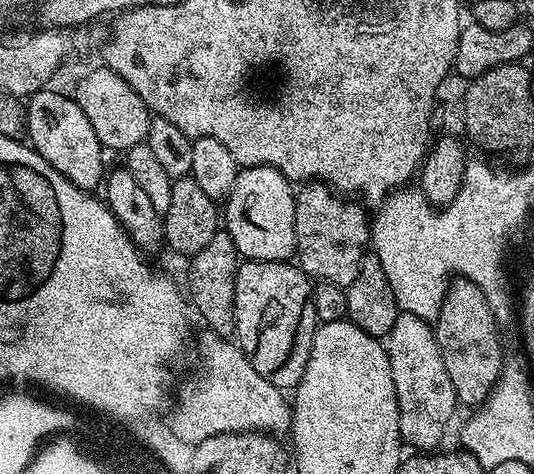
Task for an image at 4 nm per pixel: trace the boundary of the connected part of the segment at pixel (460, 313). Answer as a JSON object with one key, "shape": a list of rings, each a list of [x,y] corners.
{"shape":[[[464,278],[454,279],[446,287],[433,333],[439,354],[443,354],[443,366],[447,366],[447,378],[451,378],[451,386],[462,405],[484,404],[485,399],[493,393],[497,379],[501,377],[503,351],[497,327],[497,316],[481,288],[476,288],[470,280]]]}

